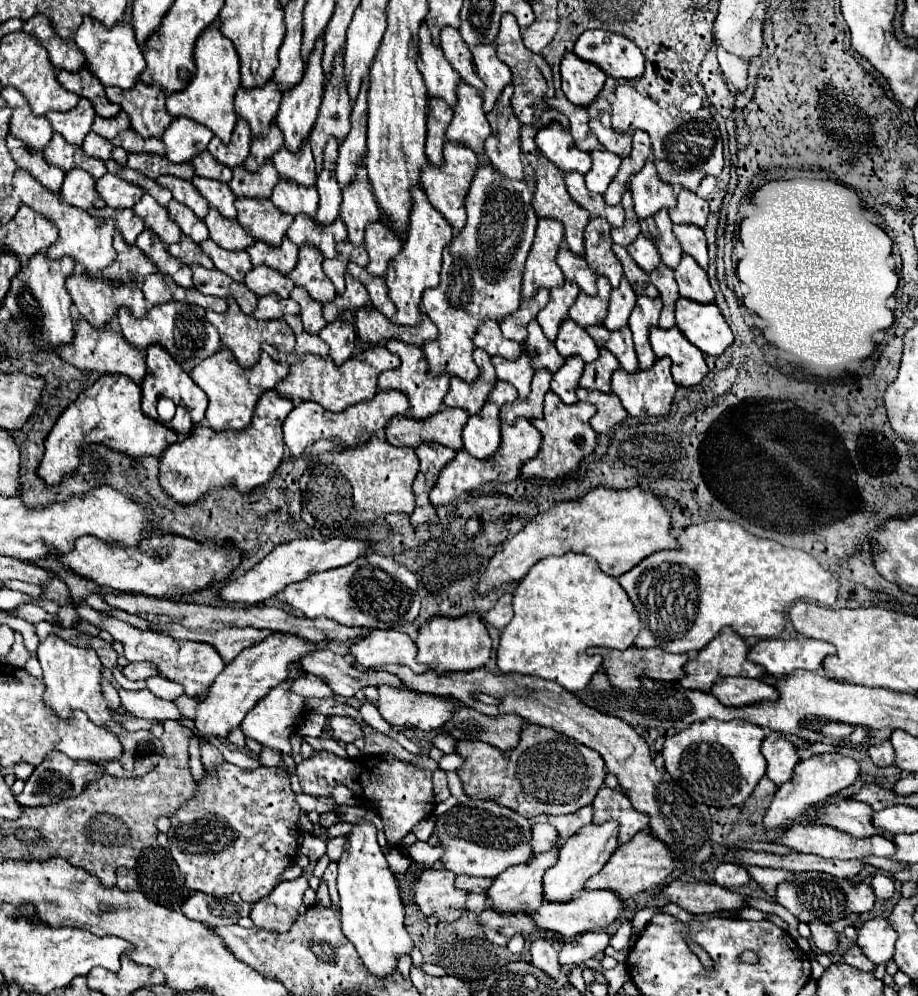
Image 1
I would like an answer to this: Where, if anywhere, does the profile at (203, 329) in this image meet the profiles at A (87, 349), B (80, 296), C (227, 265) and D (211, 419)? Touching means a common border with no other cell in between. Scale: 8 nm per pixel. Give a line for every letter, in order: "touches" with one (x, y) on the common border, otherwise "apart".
A: touches (131, 345)
B: touches (132, 314)
C: apart
D: touches (205, 358)

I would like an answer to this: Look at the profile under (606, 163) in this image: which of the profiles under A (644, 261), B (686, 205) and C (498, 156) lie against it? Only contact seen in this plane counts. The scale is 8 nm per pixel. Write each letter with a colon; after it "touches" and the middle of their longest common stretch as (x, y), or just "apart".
A: apart
B: apart
C: apart

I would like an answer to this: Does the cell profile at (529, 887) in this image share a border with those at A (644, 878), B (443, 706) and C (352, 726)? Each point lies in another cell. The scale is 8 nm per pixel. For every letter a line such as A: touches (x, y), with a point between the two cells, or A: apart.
A: apart
B: apart
C: apart

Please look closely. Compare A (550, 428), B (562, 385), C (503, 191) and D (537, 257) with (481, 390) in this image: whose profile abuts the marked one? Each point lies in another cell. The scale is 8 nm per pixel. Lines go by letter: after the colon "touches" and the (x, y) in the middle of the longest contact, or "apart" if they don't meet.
A: apart
B: apart
C: touches (477, 368)
D: apart

